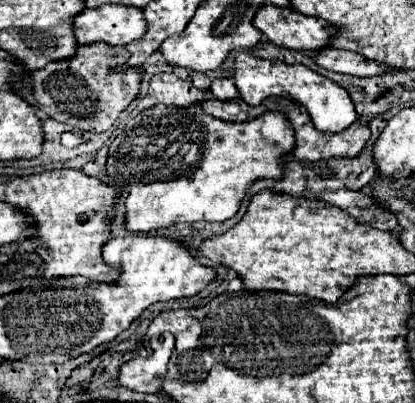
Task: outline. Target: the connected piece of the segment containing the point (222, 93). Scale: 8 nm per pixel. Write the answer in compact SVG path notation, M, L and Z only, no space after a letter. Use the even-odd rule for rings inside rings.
M232 78L214 80L212 86L210 86L210 92L212 92L214 98L218 98L218 100L232 100L232 98L238 96L238 90L236 90Z

